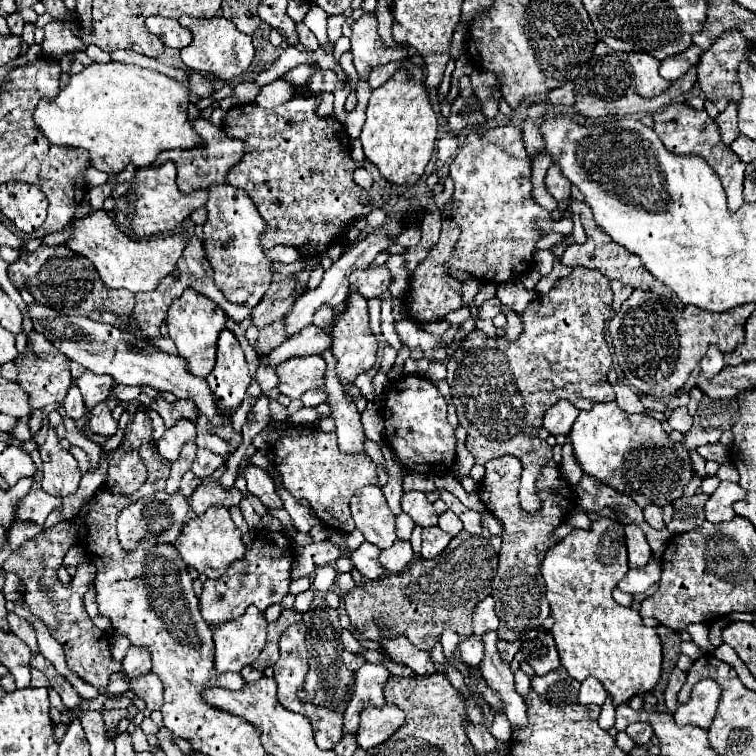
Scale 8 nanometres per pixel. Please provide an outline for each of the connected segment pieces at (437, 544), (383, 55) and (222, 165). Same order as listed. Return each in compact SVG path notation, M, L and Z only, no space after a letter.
M426 527L422 529L422 551L420 555L426 559L434 559L448 543L452 535L442 531L440 527Z
M362 15L352 25L352 57L354 67L360 79L366 79L370 69L386 65L390 61L398 61L402 57L400 51L390 49L378 35L378 21L374 15Z
M194 119L192 127L202 137L202 143L196 149L188 149L188 159L182 159L176 163L178 165L177 184L180 191L186 191L186 193L196 189L206 189L216 183L224 183L226 171L234 163L238 163L244 153L244 143L240 139L226 137L226 133L218 125L212 125L206 119Z

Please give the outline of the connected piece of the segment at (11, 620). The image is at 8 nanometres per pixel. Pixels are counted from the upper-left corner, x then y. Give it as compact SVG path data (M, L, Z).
M8 613L6 615L6 621L8 621L8 627L10 627L10 631L14 633L14 635L18 635L34 653L38 651L38 645L36 645L36 633L34 633L34 627L28 623L28 621L24 621L24 619L20 619L16 613Z

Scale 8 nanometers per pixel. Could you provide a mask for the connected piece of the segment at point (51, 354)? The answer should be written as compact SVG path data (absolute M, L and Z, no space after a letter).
M30 331L26 351L18 353L14 363L18 367L18 383L30 395L30 405L34 409L44 409L50 403L64 401L66 391L72 385L70 359L66 359L66 355L62 355L44 335L40 335L38 331Z

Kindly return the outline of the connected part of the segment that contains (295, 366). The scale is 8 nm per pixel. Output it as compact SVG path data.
M320 355L292 357L276 367L278 389L290 399L298 399L304 391L316 389L324 377L324 359Z

